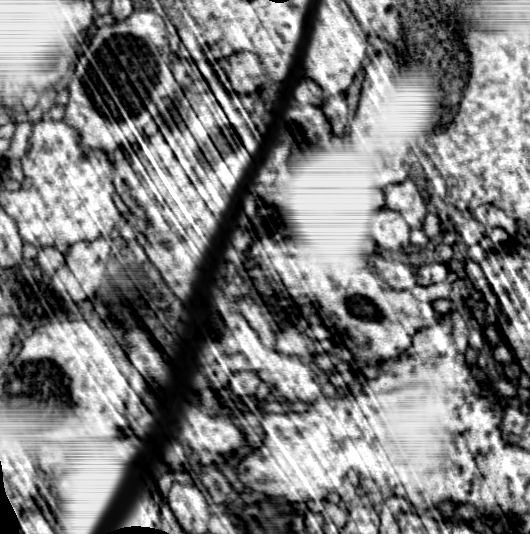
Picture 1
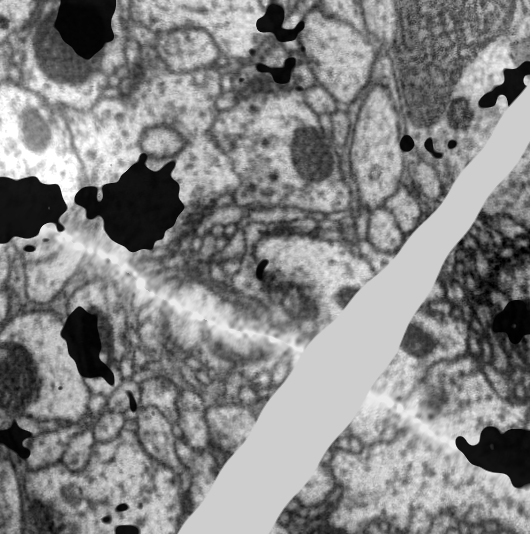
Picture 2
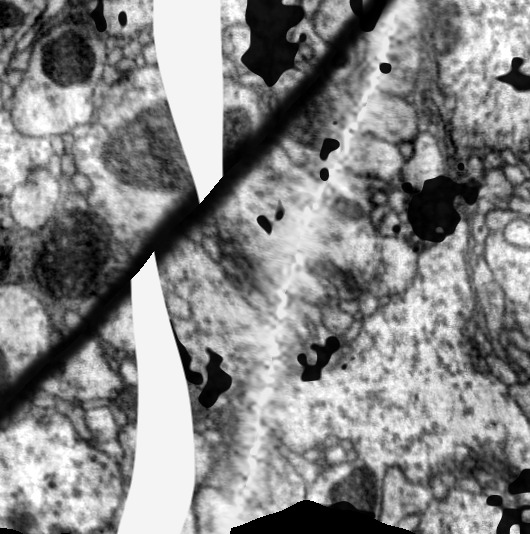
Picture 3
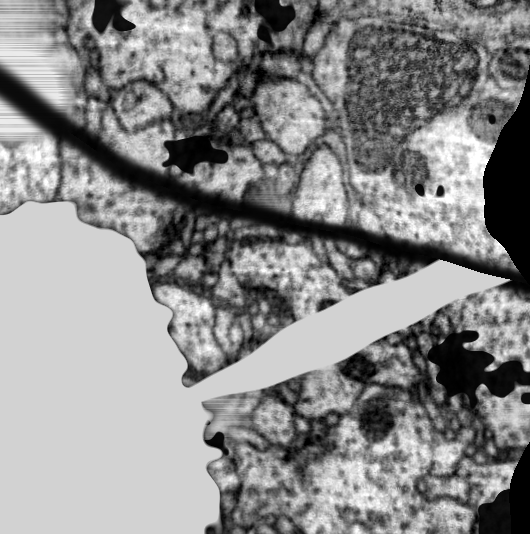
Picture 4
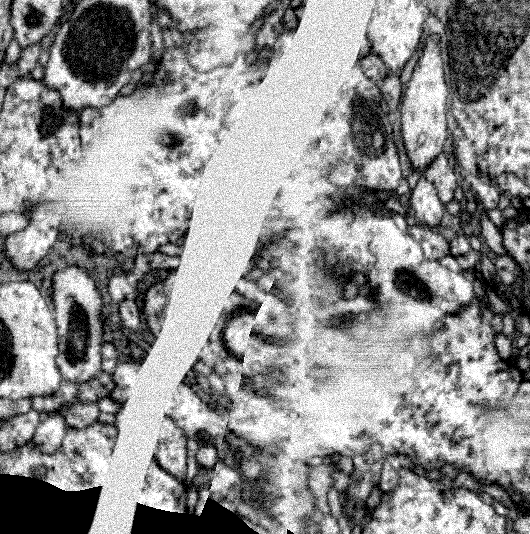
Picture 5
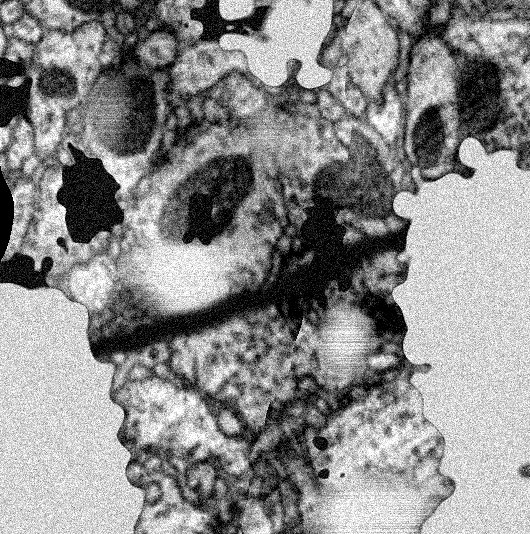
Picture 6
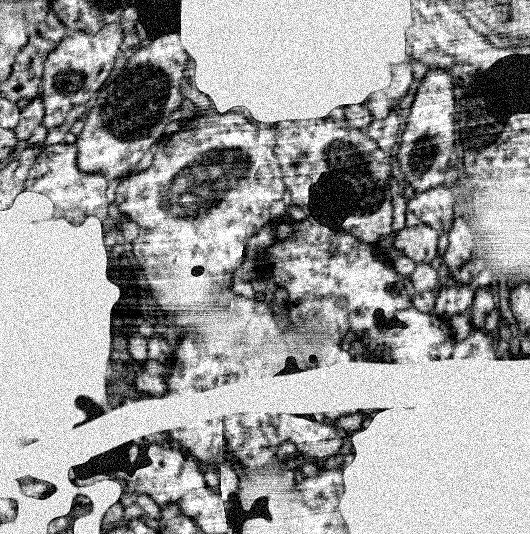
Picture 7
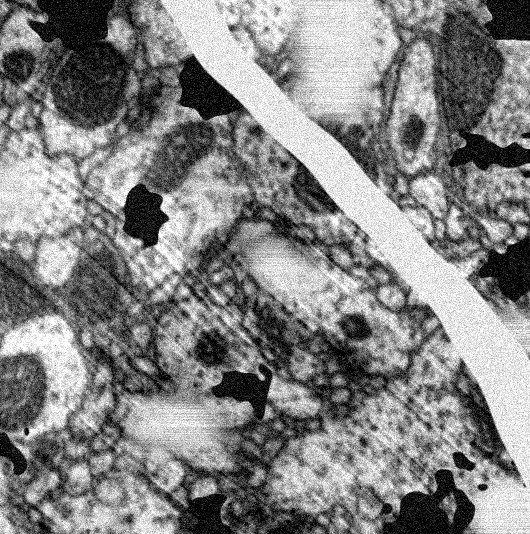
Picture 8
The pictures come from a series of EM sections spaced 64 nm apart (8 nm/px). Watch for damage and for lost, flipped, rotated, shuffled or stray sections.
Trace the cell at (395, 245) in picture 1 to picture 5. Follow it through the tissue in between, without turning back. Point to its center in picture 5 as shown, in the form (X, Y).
(424, 198)

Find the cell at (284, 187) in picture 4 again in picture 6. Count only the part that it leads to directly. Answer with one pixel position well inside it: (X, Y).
(387, 119)

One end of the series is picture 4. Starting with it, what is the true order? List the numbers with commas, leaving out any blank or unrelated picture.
4, 2, 5, 1, 8, 7, 6, 3

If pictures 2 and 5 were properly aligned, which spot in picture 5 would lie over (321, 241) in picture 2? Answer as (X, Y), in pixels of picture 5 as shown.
(379, 220)

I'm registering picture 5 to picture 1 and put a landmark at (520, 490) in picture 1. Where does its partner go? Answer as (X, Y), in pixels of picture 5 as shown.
(523, 462)

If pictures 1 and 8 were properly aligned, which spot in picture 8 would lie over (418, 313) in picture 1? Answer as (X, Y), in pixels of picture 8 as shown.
(412, 334)

